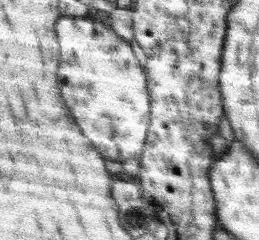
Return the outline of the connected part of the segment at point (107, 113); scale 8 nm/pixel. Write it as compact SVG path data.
M63 16L58 20L59 39L63 39L59 83L63 83L63 99L71 103L79 127L87 131L87 139L111 161L123 163L127 159L139 159L145 149L147 127L150 127L149 80L129 42L93 16Z

